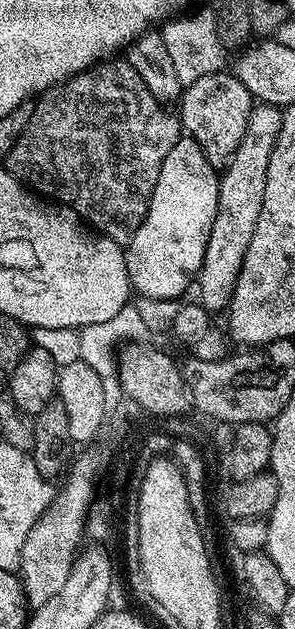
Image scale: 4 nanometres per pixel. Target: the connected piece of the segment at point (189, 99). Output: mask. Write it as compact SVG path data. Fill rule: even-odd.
M218 72L199 76L199 80L188 83L179 99L179 105L184 133L194 138L200 146L217 146L219 153L228 155L231 148L236 148L239 140L243 140L243 132L247 132L247 120L253 111L255 99L238 80L236 73Z

